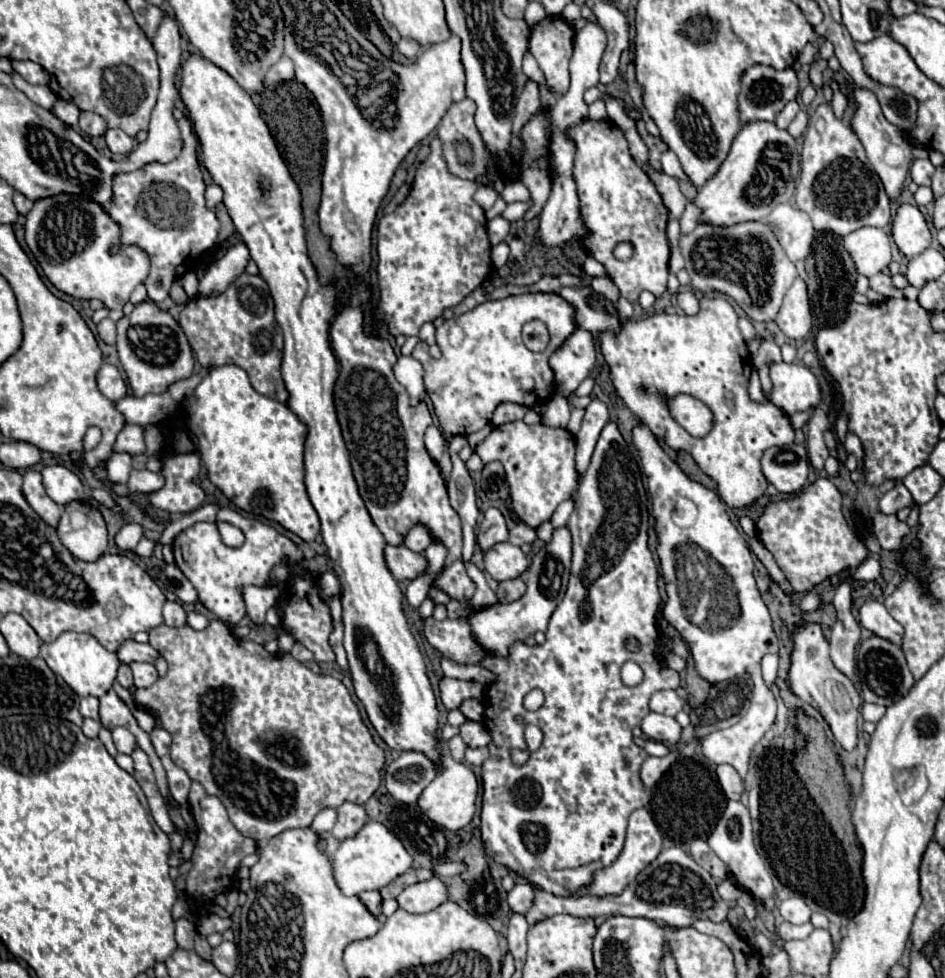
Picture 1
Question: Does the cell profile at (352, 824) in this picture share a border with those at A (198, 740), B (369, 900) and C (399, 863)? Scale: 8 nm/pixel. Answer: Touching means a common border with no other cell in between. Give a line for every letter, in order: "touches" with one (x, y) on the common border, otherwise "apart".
A: touches (350, 801)
B: apart
C: touches (353, 834)

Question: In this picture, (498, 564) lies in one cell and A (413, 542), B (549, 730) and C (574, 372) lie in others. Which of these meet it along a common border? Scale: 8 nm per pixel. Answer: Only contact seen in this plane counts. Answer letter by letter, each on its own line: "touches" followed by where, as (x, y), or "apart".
A: apart
B: apart
C: apart

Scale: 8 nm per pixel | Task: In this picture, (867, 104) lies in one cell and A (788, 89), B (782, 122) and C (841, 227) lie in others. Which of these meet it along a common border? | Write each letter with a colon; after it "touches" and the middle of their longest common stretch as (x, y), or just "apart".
A: apart
B: apart
C: touches (866, 155)

